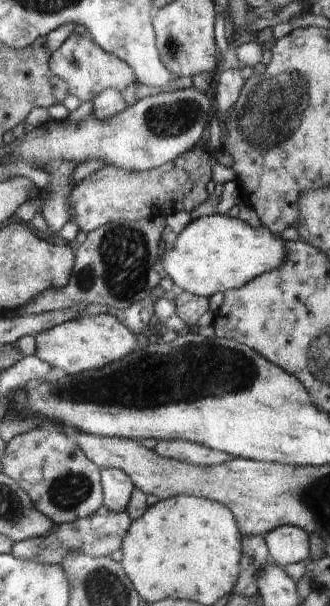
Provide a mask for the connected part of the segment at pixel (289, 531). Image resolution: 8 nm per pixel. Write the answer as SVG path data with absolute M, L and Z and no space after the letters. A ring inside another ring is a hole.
M281 526L264 537L270 561L281 567L308 559L309 535L295 526Z

